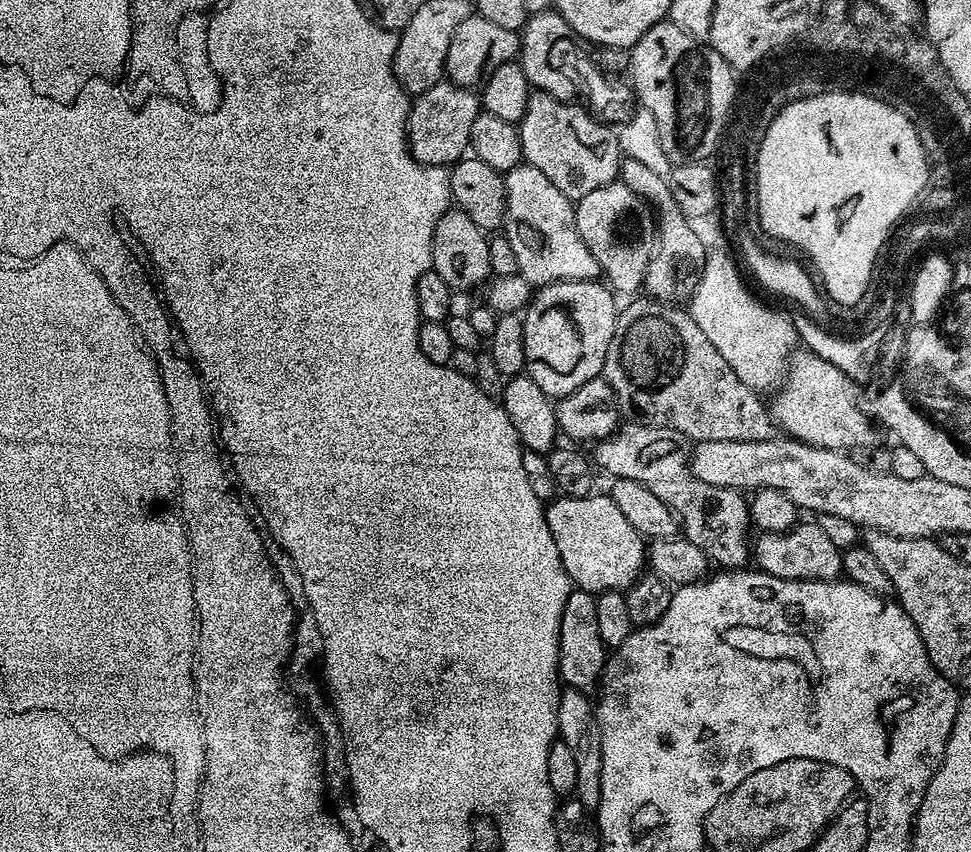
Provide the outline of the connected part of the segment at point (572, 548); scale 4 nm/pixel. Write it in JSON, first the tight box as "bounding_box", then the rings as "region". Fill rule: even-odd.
{"bounding_box":[544,495,645,594],"region":[[[557,495],[544,513],[550,534],[554,534],[554,543],[558,545],[562,566],[566,566],[566,574],[579,591],[599,594],[626,590],[645,571],[645,537],[626,522],[611,495],[582,498]]]}

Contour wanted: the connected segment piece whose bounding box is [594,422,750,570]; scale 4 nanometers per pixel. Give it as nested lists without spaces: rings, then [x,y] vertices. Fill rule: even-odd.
[[[628,422],[595,445],[594,464],[617,480],[633,480],[654,498],[666,502],[680,521],[682,536],[708,555],[713,565],[724,570],[740,570],[750,560],[750,517],[743,491],[710,486],[692,473],[690,441],[678,430],[651,428],[648,424]]]

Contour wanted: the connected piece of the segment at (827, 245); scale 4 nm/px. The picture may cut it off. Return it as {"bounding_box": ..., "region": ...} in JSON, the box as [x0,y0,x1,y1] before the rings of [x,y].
{"bounding_box":[756,91,928,300],"region":[[[858,91],[826,92],[784,105],[765,130],[765,136],[757,149],[756,161],[758,162],[756,210],[761,229],[765,233],[768,231],[776,240],[785,240],[786,243],[801,248],[812,259],[811,267],[815,275],[828,280],[828,288],[832,288],[832,296],[836,296],[836,300],[856,300],[856,296],[864,292],[864,280],[868,280],[870,256],[873,250],[880,248],[880,240],[884,240],[888,224],[892,224],[892,220],[900,216],[900,208],[904,208],[908,200],[921,195],[928,184],[928,156],[924,153],[919,134],[914,130],[910,118],[894,110],[894,106]]]}

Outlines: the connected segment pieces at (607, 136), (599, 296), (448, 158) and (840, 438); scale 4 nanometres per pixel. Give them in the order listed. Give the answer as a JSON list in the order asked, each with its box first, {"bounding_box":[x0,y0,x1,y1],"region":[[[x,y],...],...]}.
[{"bounding_box":[518,91,620,202],"region":[[[533,91],[528,97],[528,105],[526,106],[526,114],[520,119],[518,131],[520,133],[520,154],[527,163],[533,164],[538,170],[542,170],[542,174],[546,174],[546,178],[550,178],[550,182],[554,182],[554,186],[558,186],[558,190],[562,190],[562,194],[566,194],[569,200],[578,202],[586,194],[590,194],[590,190],[598,190],[602,186],[613,183],[620,175],[620,143],[616,140],[616,132],[613,131],[608,124],[601,122],[592,114],[587,107],[581,106],[579,103],[569,102],[567,100],[559,100],[558,98],[550,98],[545,92]]]},{"bounding_box":[522,280,618,398],"region":[[[560,280],[535,289],[532,301],[522,313],[524,341],[526,342],[526,374],[546,395],[559,398],[574,394],[578,386],[586,386],[594,377],[601,375],[606,362],[606,350],[610,350],[610,338],[614,338],[614,326],[618,315],[617,297],[607,283],[594,280]]]},{"bounding_box":[408,82,481,166],"region":[[[451,82],[430,86],[430,90],[411,101],[408,110],[408,146],[414,159],[419,164],[441,166],[451,166],[465,159],[472,142],[470,130],[481,111],[481,97],[473,89],[460,88]]]},{"bounding_box":[770,351,873,452],"region":[[[797,351],[789,359],[788,374],[775,393],[777,396],[773,398],[772,404],[770,400],[772,419],[779,431],[780,428],[784,431],[781,433],[791,439],[801,440],[804,444],[829,448],[835,452],[860,447],[863,449],[873,443],[873,421],[865,409],[864,413],[856,405],[856,396],[852,391],[854,388],[848,376],[842,374],[838,366],[830,366],[826,358],[818,358],[818,354],[813,352]]]}]

